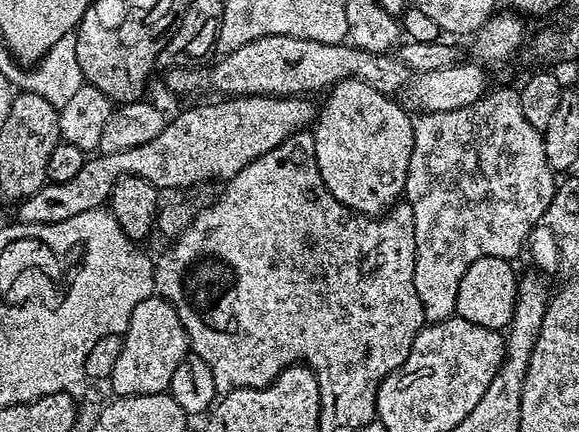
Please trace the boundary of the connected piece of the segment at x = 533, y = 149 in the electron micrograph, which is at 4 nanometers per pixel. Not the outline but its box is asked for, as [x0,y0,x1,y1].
[404,87,558,324]

